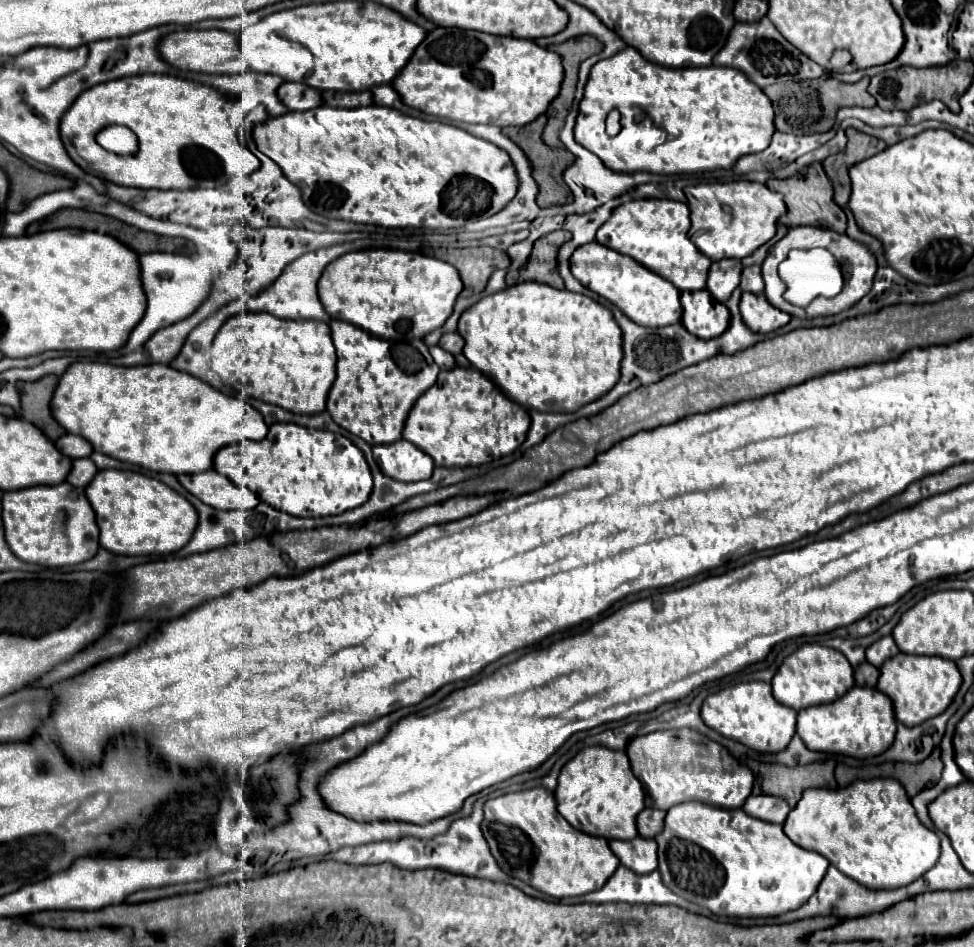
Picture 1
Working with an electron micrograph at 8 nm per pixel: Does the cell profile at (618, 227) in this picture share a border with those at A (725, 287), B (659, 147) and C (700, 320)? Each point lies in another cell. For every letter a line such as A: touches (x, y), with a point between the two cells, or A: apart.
A: touches (707, 275)
B: apart
C: touches (693, 290)

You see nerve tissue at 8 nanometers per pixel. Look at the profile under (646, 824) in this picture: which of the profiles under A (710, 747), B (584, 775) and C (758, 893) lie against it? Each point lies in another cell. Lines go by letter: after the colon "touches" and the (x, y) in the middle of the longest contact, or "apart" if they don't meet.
A: touches (656, 808)
B: touches (635, 821)
C: touches (662, 826)

